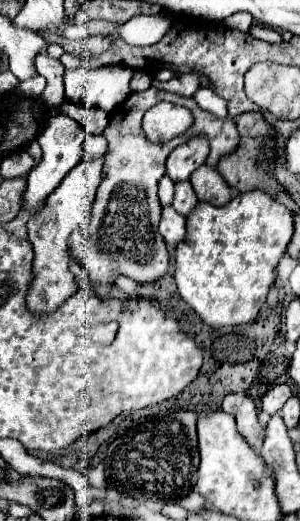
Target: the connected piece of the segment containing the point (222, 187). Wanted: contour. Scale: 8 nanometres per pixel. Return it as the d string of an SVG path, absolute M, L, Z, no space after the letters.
M208 164L200 166L192 176L190 182L194 186L194 192L198 196L198 200L210 202L214 206L224 206L226 202L230 202L230 186L226 184L226 180L220 176L220 172Z

